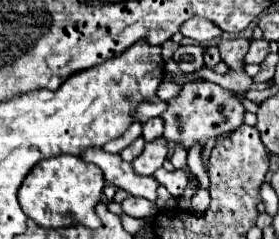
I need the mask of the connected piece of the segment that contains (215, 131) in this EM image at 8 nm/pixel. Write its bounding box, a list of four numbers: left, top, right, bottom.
[162,83,244,149]

